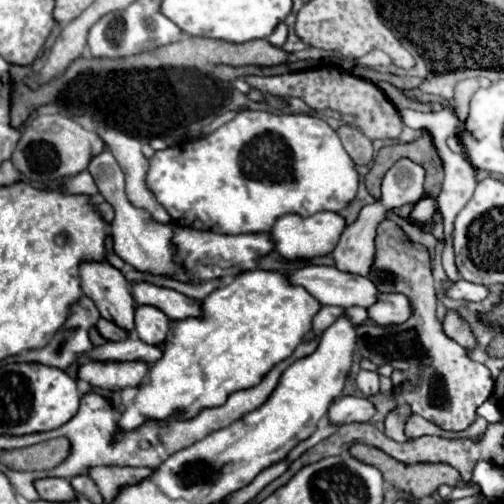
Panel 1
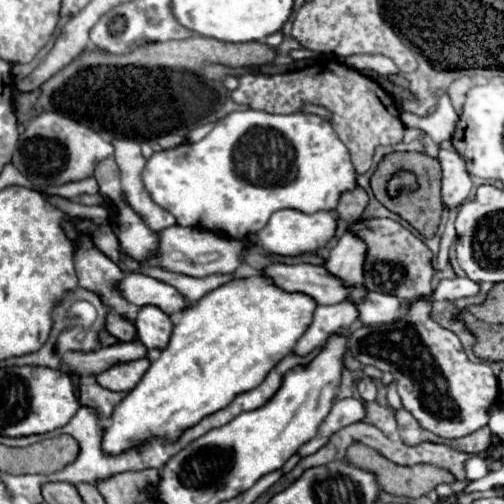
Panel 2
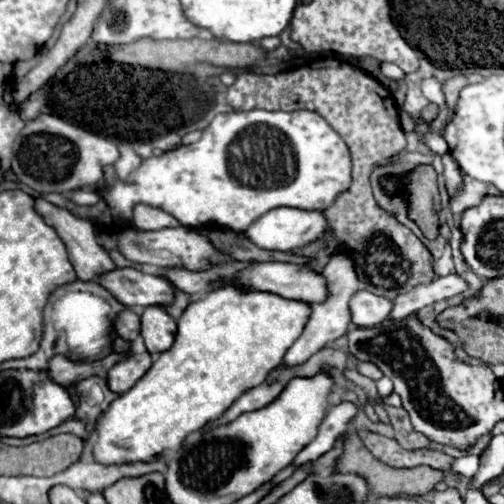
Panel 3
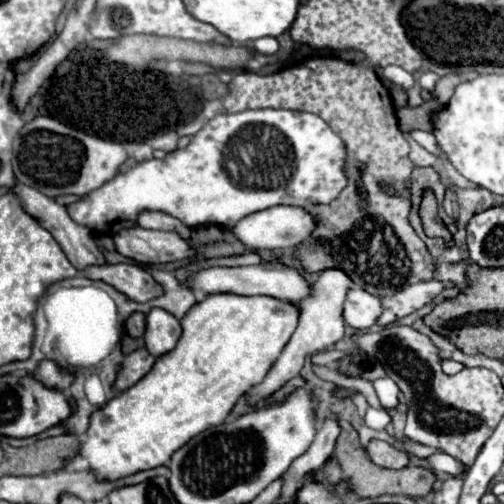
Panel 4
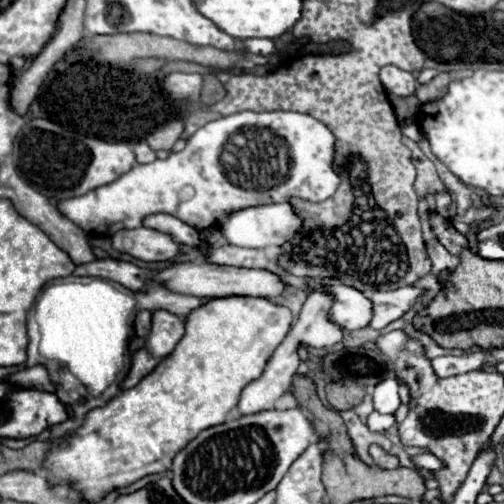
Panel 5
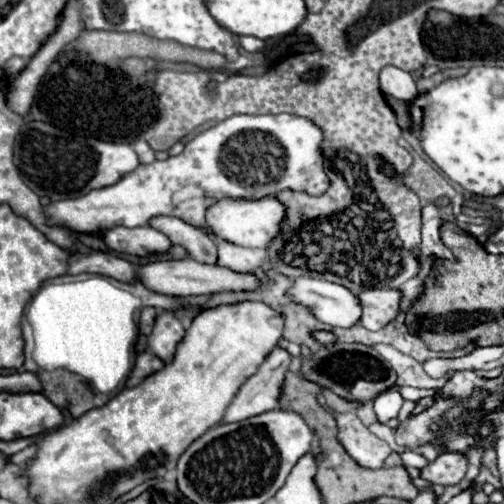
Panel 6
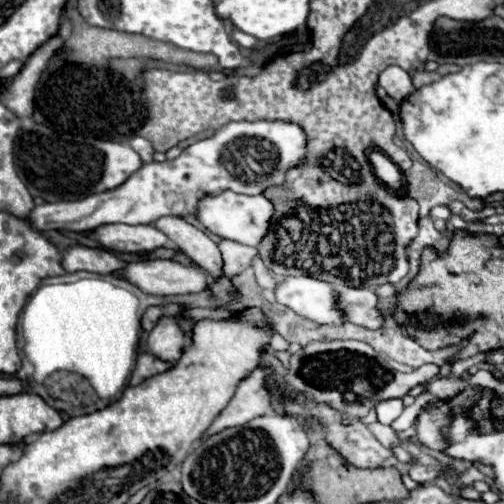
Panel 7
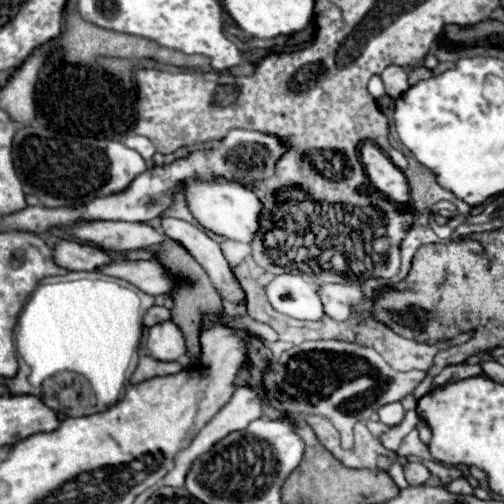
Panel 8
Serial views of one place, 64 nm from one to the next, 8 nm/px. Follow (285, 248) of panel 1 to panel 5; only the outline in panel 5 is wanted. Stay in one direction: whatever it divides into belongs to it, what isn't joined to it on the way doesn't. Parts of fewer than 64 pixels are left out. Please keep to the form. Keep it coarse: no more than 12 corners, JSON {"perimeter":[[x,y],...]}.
{"perimeter":[[288,202],[232,212],[216,226],[234,246],[280,246],[302,222]]}

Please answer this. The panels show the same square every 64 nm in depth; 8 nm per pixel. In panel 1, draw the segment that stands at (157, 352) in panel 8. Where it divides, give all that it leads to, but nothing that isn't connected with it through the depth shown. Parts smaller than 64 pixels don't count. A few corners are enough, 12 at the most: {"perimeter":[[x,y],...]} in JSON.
{"perimeter":[[136,306],[134,330],[146,344],[162,346],[170,318],[158,308]]}

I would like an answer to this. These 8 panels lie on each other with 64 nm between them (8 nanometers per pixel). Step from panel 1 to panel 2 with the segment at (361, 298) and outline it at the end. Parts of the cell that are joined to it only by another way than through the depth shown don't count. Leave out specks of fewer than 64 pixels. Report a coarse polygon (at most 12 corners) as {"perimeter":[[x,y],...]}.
{"perimeter":[[270,264],[260,270],[284,292],[316,304],[358,302],[364,288],[346,288],[324,266]]}

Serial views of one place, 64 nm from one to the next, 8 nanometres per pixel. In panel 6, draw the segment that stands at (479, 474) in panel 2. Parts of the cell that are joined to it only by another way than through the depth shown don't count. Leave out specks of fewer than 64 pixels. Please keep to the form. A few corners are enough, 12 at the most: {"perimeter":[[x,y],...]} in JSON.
{"perimeter":[[402,452],[402,464],[406,468],[424,468],[428,464],[424,456],[410,452]]}

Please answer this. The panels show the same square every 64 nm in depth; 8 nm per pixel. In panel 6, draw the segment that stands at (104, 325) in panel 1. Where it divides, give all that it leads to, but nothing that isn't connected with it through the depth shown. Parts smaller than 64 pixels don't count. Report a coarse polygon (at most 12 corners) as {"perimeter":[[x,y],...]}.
{"perimeter":[[144,308],[140,316],[140,334],[152,332],[156,310]]}

